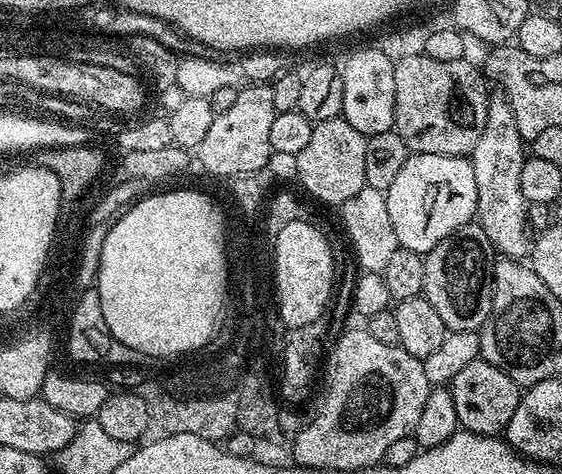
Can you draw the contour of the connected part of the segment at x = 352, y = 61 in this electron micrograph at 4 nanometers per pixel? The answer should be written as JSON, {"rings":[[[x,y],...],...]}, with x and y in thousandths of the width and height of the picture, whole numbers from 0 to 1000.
{"rings":[[[680,97],[646,99],[641,108],[632,108],[612,133],[607,133],[610,152],[610,241],[609,249],[635,272],[635,281],[644,285],[669,285],[698,274],[703,266],[703,190],[706,171],[703,169],[705,127],[694,124],[681,110]]]}

